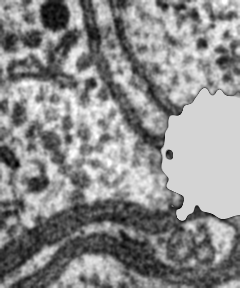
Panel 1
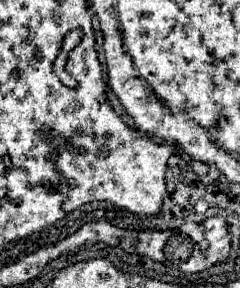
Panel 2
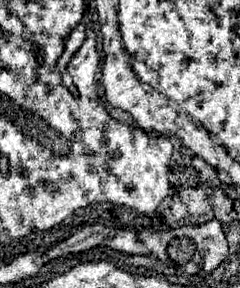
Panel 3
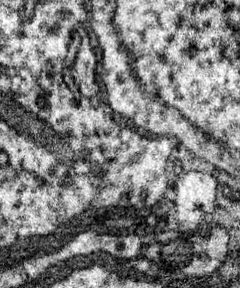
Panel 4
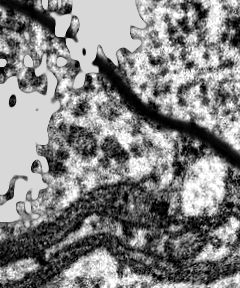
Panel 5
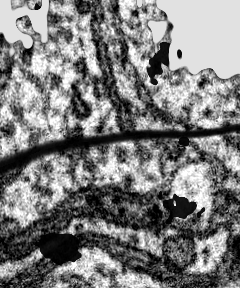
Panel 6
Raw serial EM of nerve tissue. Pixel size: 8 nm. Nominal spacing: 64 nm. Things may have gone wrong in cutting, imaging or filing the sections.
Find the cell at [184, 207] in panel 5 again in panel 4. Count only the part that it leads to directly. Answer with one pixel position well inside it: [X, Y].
[194, 203]

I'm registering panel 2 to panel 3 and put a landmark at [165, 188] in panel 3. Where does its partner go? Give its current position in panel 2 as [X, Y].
[163, 190]

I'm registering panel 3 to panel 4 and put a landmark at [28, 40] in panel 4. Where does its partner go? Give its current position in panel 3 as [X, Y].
[28, 41]

